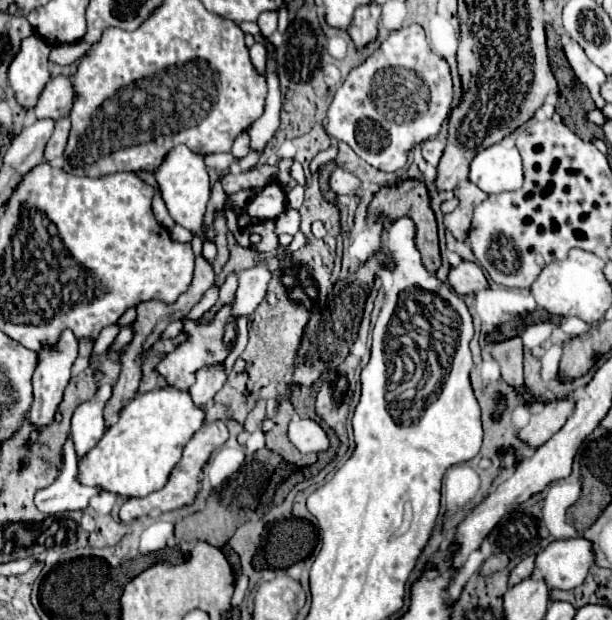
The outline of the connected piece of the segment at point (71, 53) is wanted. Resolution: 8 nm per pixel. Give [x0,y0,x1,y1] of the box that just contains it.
[49,40,91,66]

